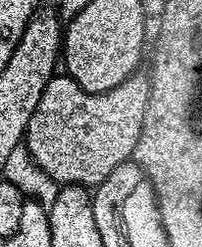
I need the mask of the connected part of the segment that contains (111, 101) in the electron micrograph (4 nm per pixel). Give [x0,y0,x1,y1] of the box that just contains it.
[25,75,151,186]

